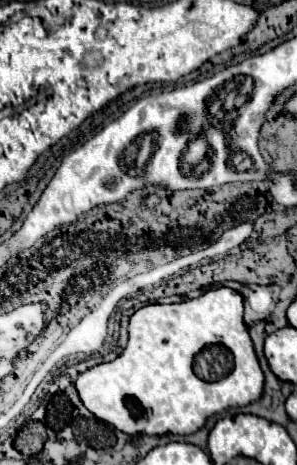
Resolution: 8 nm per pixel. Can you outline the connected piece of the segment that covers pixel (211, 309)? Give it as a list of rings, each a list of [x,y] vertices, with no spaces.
[[[213,288],[213,290],[207,290],[203,292],[199,298],[193,298],[193,300],[183,300],[183,302],[175,302],[175,304],[159,304],[159,302],[153,302],[153,304],[145,304],[141,306],[129,320],[129,342],[125,346],[125,350],[111,362],[105,362],[105,364],[97,364],[85,372],[81,372],[75,380],[75,386],[77,386],[77,392],[81,396],[81,402],[85,404],[85,408],[99,420],[115,426],[117,430],[125,432],[125,434],[135,437],[140,435],[153,435],[161,436],[166,434],[193,434],[197,432],[199,428],[205,426],[207,418],[213,416],[213,414],[219,414],[223,410],[229,410],[229,408],[237,408],[237,406],[245,406],[245,404],[251,404],[255,400],[261,398],[261,392],[263,392],[263,370],[257,362],[257,356],[255,356],[255,350],[253,350],[253,344],[251,344],[251,338],[249,338],[249,332],[247,332],[247,326],[243,324],[243,298],[239,292],[235,292],[233,288]]]

